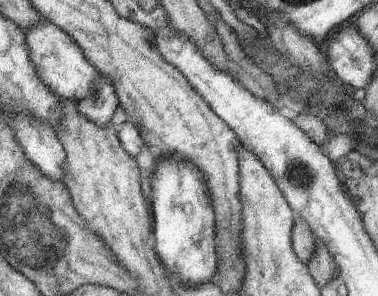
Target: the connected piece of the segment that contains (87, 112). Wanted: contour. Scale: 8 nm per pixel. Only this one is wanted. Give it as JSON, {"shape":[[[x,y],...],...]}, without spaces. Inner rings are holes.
{"shape":[[[100,76],[100,82],[96,86],[96,98],[86,98],[82,102],[74,102],[78,116],[84,118],[86,122],[94,124],[96,128],[112,126],[110,118],[118,106],[120,106],[120,102],[116,98],[116,92],[104,76]]]}

